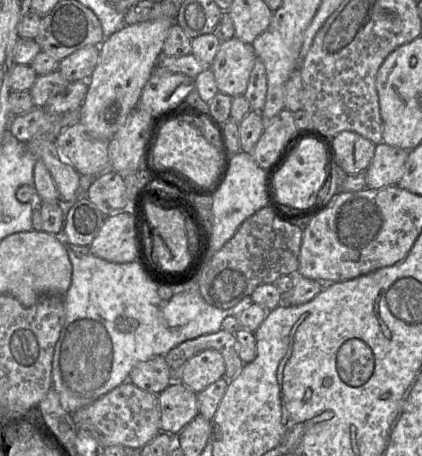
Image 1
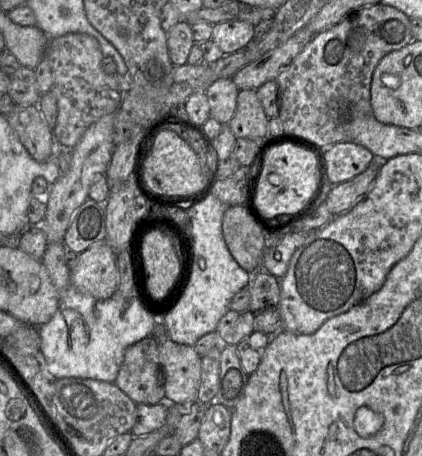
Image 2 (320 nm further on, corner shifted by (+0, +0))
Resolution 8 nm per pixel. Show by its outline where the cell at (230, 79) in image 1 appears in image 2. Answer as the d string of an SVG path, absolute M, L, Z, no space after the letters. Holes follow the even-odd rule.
M231 78L219 79L210 85L205 92L210 105L210 117L227 125L236 112L239 91Z

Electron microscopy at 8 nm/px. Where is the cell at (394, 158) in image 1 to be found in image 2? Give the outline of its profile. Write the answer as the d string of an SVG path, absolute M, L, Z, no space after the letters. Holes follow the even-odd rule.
M375 160L364 172L351 180L331 186L326 205L333 217L347 212L368 193L378 175L379 168L379 161Z

